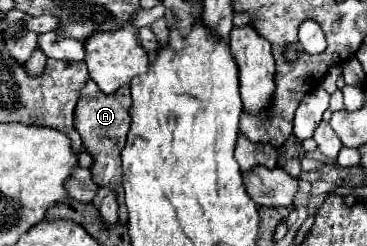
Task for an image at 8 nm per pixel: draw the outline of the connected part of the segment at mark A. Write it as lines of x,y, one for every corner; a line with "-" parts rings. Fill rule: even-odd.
87,81
87,85
81,91
81,97
77,101
75,107
75,129
79,131
85,149
89,151
89,155
93,157
93,165
91,165
91,173
93,173
93,181
99,187
109,187
119,195
119,219
127,221
127,207
123,203
123,187
121,187
121,149
125,147
125,135
129,131
131,125
131,95
129,95
129,87
121,87
119,91
115,91
113,95
105,95
103,91
99,91
99,87
95,85
95,81

